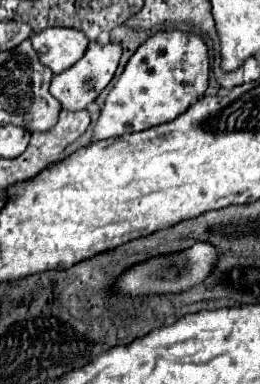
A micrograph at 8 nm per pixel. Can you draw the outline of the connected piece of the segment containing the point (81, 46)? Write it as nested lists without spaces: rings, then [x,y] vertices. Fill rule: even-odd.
[[[47,28],[31,38],[35,52],[43,66],[51,68],[53,74],[61,74],[83,58],[89,40],[79,30],[71,28]]]

